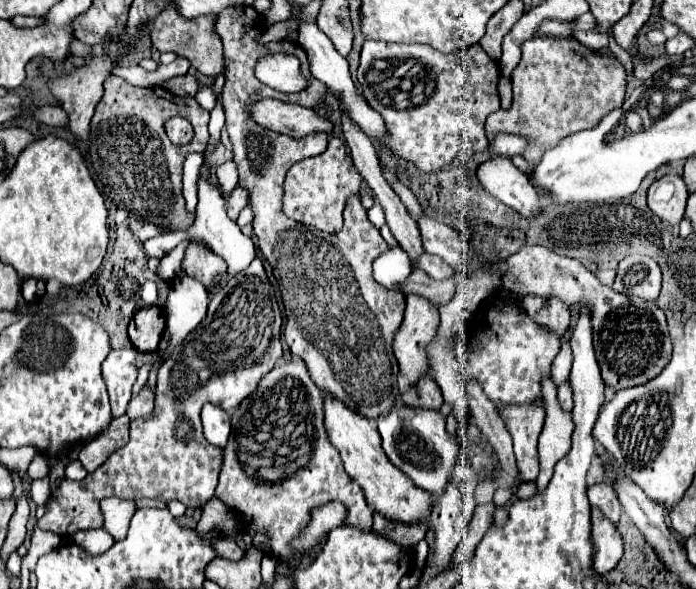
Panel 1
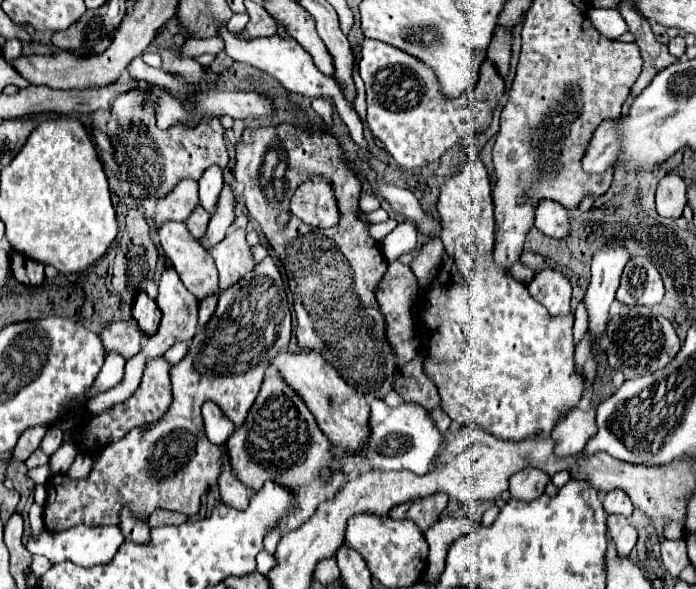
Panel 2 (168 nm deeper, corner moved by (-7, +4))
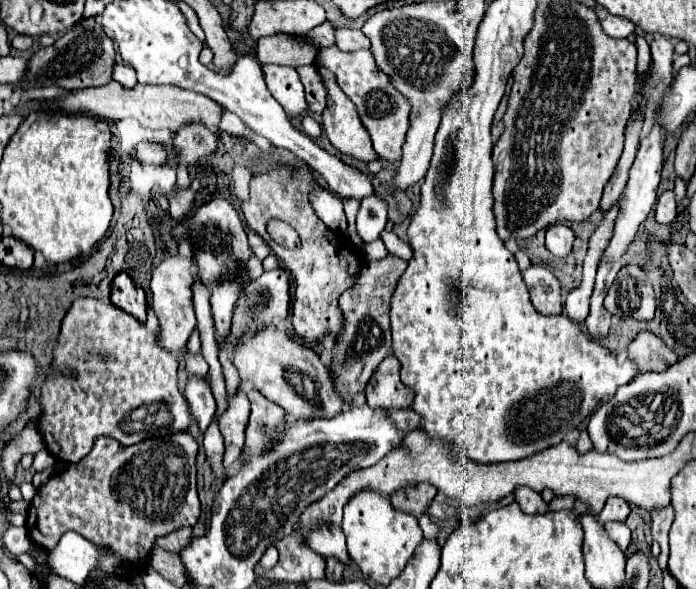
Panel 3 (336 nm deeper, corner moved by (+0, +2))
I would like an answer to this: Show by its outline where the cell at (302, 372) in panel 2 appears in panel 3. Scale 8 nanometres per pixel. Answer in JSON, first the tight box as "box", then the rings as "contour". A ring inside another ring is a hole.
{"box":[231,327,345,421],"contour":[[[263,327],[251,337],[245,335],[231,359],[243,381],[251,381],[267,399],[293,415],[295,421],[309,421],[309,417],[335,417],[343,411],[345,401],[335,393],[331,369],[319,361],[319,355],[313,349],[295,343],[285,331]]]}

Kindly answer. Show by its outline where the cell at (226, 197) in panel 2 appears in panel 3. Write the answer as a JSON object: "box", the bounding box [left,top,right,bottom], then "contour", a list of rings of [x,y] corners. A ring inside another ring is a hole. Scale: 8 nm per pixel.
{"box":[151,255,197,351],"contour":[[[173,255],[167,257],[165,261],[161,261],[155,271],[153,271],[153,279],[151,279],[151,291],[153,291],[153,311],[159,319],[159,335],[157,341],[163,349],[167,351],[179,351],[185,347],[191,331],[195,329],[197,321],[195,321],[195,311],[193,311],[193,303],[191,303],[191,283],[193,283],[193,272],[196,272],[196,264],[193,261],[193,255]],[[179,257],[185,257],[179,259]]]}

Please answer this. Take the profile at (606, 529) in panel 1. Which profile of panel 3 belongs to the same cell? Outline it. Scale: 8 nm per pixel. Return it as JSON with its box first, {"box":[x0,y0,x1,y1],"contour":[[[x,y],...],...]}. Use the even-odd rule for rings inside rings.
{"box":[605,521,631,551],"contour":[[[615,521],[605,523],[605,531],[623,551],[627,551],[627,545],[631,543],[631,531],[625,523],[615,523]]]}

